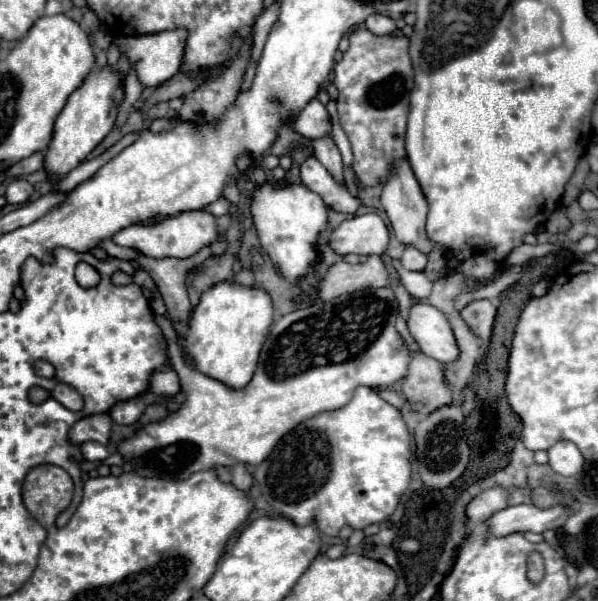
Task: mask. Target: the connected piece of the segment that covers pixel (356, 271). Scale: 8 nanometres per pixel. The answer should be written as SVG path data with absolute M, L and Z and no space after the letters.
M370 255L364 265L348 265L338 261L332 265L320 283L318 301L330 301L342 293L352 293L356 289L384 287L390 283L390 273L382 263L380 255Z

